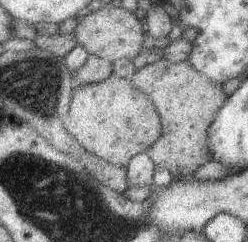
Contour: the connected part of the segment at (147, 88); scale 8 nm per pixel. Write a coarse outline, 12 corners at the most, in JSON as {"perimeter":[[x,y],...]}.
{"perimeter":[[188,60],[130,80],[160,137],[145,151],[174,180],[210,160],[207,129],[227,95]]}

